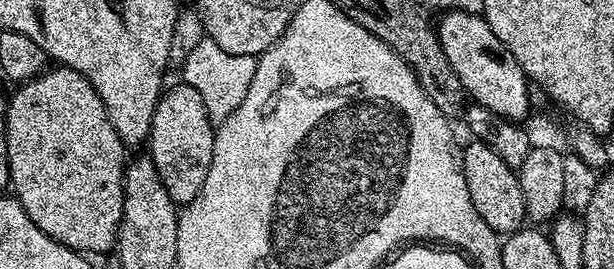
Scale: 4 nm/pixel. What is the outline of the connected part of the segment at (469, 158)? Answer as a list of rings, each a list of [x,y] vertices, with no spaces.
[[[477,141],[465,144],[462,147],[462,172],[468,185],[468,197],[472,197],[472,205],[476,205],[476,213],[480,213],[484,221],[488,221],[492,230],[502,237],[523,230],[527,217],[524,209],[524,193],[520,193],[517,170],[504,165],[504,160],[500,157],[500,153],[496,153],[496,149]]]

